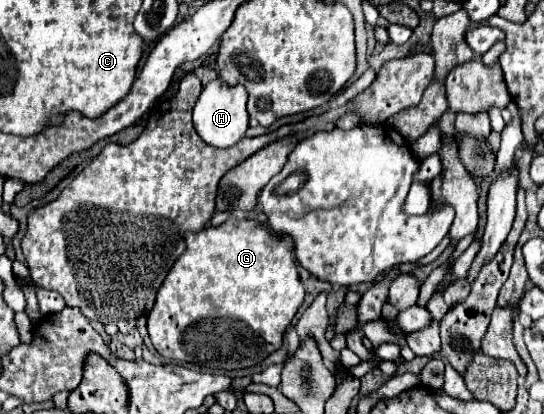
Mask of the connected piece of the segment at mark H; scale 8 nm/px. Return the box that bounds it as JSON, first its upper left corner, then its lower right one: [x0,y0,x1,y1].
[193,78,249,148]

